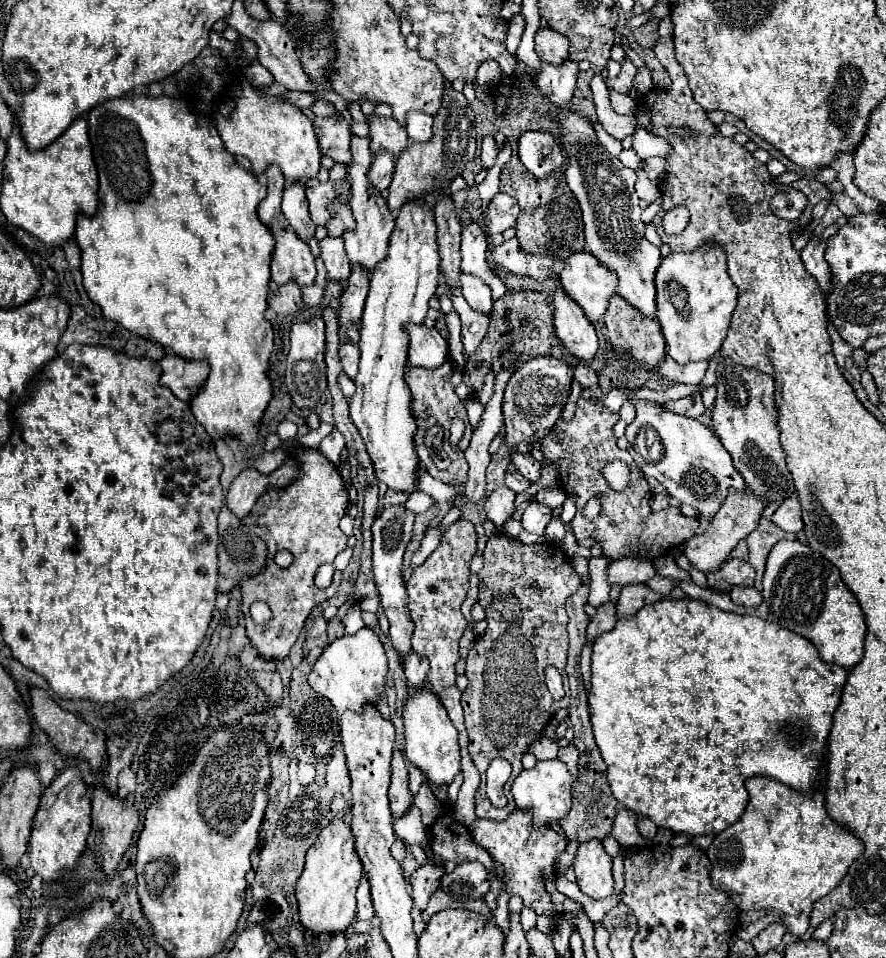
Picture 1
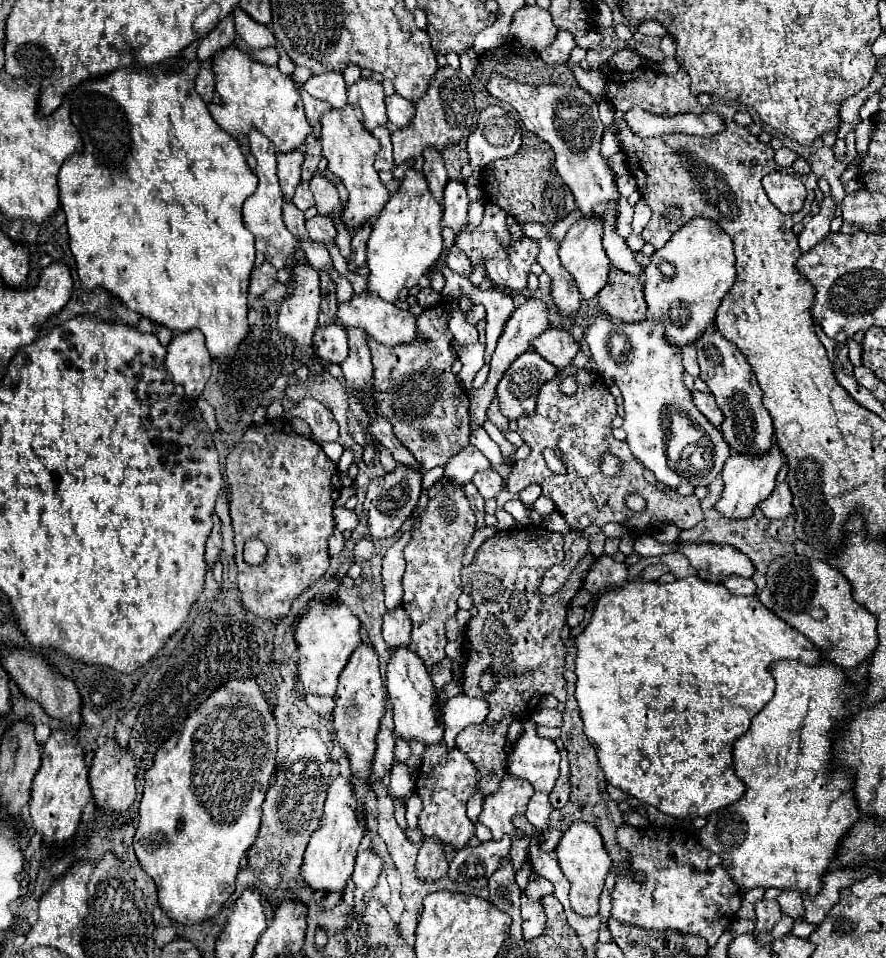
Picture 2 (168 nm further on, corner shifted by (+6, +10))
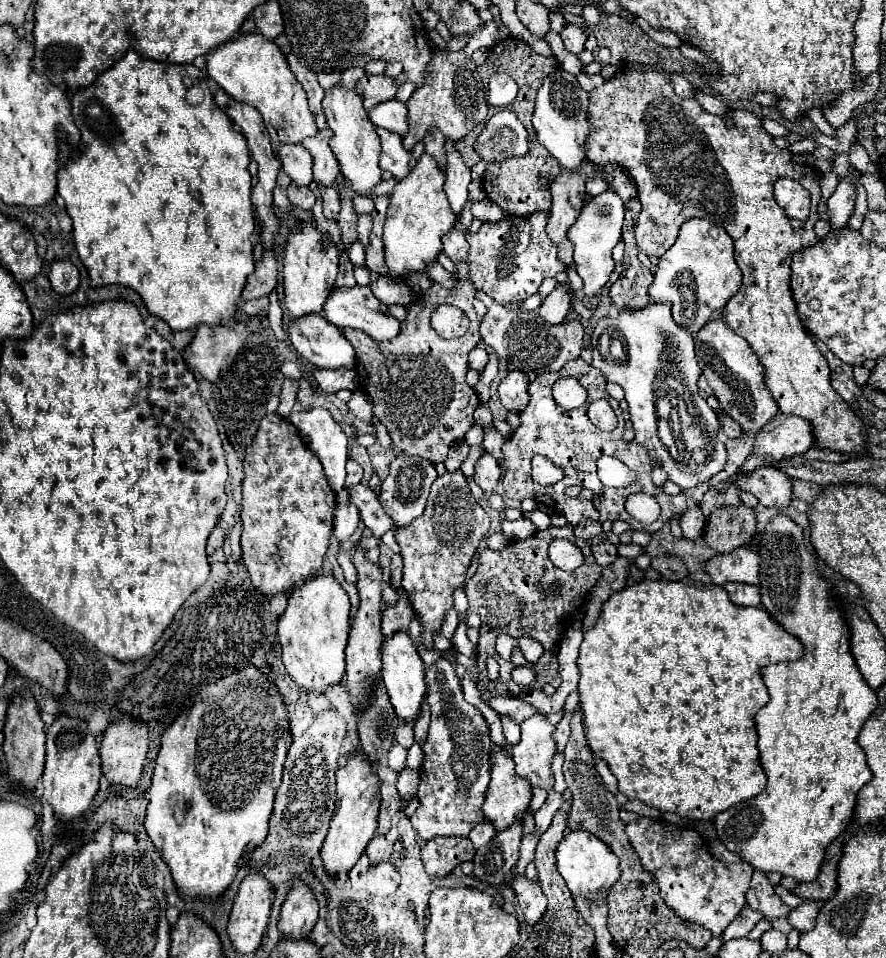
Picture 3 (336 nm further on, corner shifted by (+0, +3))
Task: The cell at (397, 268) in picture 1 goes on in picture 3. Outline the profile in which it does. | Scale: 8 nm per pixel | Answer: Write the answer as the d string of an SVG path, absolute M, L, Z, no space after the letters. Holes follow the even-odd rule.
M423 153L423 157L417 161L411 173L395 185L393 195L389 199L387 221L383 229L385 263L389 275L409 277L413 273L425 273L427 263L437 261L443 247L441 237L447 235L457 221L447 203L443 183L445 183L443 171L439 171L433 157Z

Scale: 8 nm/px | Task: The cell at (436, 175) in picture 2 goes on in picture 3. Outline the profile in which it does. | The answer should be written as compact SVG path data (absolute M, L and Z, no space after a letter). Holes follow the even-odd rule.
M431 129L427 133L427 137L423 139L423 143L425 143L425 153L431 155L433 159L437 159L439 169L445 171L447 155L445 155L445 137L443 137L443 133L439 129Z

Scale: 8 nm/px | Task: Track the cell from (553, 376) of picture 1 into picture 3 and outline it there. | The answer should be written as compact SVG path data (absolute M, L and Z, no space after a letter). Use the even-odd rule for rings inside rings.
M509 371L499 385L499 399L507 411L521 413L529 403L529 377L521 371Z

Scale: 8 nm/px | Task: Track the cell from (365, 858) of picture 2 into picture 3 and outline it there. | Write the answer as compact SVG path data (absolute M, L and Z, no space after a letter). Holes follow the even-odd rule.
M375 835L375 837L371 839L371 843L367 845L367 849L365 849L371 865L383 863L385 859L389 859L389 857L391 857L391 851L393 851L393 845L391 845L383 835Z

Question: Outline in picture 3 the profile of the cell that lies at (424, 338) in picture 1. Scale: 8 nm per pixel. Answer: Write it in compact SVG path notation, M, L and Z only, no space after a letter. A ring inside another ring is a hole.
M355 285L355 287L343 287L343 289L331 289L329 297L327 297L327 303L323 307L323 313L325 317L341 327L341 329L359 329L363 333L367 333L369 337L373 337L375 341L387 341L387 339L393 339L395 335L399 335L399 327L401 323L389 313L389 307L383 305L371 291L371 287L361 287L361 285Z

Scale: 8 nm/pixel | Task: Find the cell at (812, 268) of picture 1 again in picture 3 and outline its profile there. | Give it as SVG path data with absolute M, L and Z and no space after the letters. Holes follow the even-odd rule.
M839 181L835 193L827 199L827 217L831 223L831 231L841 231L851 213L853 213L853 205L855 205L855 187L849 181Z

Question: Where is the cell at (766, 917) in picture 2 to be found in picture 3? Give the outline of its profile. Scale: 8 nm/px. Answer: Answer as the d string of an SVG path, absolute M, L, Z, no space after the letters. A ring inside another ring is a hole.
M755 871L753 879L751 879L751 887L747 891L747 905L755 911L759 911L765 919L773 921L773 919L781 919L787 917L791 907L785 905L779 895L773 891L769 879L765 873Z

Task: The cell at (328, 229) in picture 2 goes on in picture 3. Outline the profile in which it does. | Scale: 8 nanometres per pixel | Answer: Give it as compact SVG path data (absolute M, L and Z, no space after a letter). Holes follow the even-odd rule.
M323 187L319 191L321 191L321 197L323 197L323 215L327 219L335 221L337 215L339 215L339 207L341 207L339 205L339 195L337 195L335 187Z

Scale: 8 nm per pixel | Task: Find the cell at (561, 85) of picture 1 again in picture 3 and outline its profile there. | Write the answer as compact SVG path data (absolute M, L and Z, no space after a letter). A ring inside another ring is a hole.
M567 25L563 31L561 31L561 39L563 39L563 45L569 53L573 55L579 55L583 49L585 49L585 39L587 35L579 29L579 27L573 27L573 25Z

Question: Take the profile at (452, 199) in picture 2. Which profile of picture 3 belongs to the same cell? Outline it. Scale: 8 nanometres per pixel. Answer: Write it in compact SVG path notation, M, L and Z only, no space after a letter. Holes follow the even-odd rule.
M447 139L447 181L445 193L455 215L459 215L469 197L467 185L471 183L471 171L465 167L459 153L453 149L453 141Z

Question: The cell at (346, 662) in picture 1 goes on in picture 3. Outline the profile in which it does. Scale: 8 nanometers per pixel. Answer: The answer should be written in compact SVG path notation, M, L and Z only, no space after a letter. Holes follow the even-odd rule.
M321 575L315 577L313 581L297 587L289 595L289 605L283 617L279 619L279 643L283 647L283 663L291 679L299 685L305 687L309 693L325 693L329 687L339 685L343 675L345 675L345 649L347 649L347 639L349 639L349 629L351 629L351 619L349 619L349 595L347 591L335 581L333 575Z

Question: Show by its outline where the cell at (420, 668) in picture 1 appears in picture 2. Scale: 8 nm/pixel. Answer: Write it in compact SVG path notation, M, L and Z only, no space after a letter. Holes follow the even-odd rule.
M401 606L387 610L383 614L383 638L391 650L401 644L409 644L409 632L411 632L411 620Z

